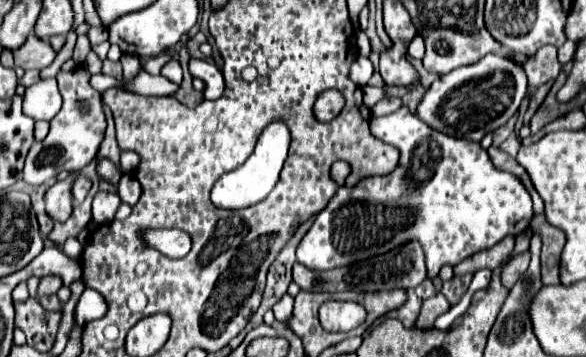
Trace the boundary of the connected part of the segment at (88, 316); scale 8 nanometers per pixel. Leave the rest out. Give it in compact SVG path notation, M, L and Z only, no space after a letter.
M86 288L80 294L80 300L76 304L76 312L74 312L74 320L78 326L84 326L84 322L92 322L98 320L106 314L108 304L104 300L104 296L100 296L96 290Z

